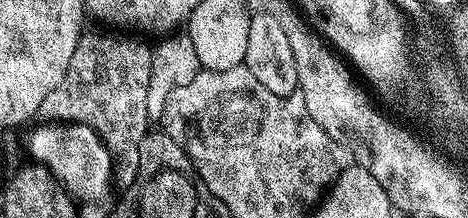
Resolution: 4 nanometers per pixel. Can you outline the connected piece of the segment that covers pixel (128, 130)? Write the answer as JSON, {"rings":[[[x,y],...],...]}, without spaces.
{"rings":[[[89,31],[82,35],[75,46],[75,54],[71,54],[71,66],[67,66],[63,82],[43,98],[36,119],[55,122],[59,116],[73,116],[71,124],[82,124],[85,120],[89,120],[87,127],[97,124],[95,130],[101,128],[99,135],[105,132],[103,139],[107,146],[113,144],[111,150],[118,152],[125,160],[125,168],[129,168],[129,164],[143,164],[141,143],[145,140],[145,131],[151,127],[147,114],[147,86],[151,86],[153,48],[136,40],[141,39],[136,35],[117,35],[121,36]]]}

